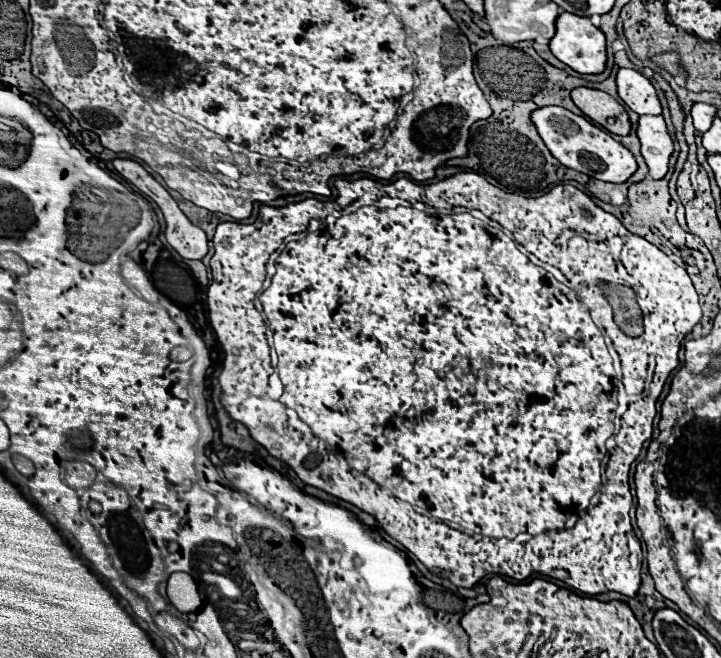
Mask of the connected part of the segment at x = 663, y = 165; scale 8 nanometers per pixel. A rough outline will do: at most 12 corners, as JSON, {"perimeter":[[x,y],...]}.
{"perimeter":[[641,115],[637,137],[651,179],[663,179],[673,141],[661,115]]}

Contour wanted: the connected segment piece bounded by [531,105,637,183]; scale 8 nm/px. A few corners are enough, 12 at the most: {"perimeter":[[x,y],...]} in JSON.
{"perimeter":[[557,105],[531,111],[551,155],[589,177],[627,181],[629,149]]}

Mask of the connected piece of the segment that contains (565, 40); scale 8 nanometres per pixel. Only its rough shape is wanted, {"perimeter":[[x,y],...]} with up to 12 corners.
{"perimeter":[[561,13],[551,53],[577,73],[605,69],[605,35]]}

